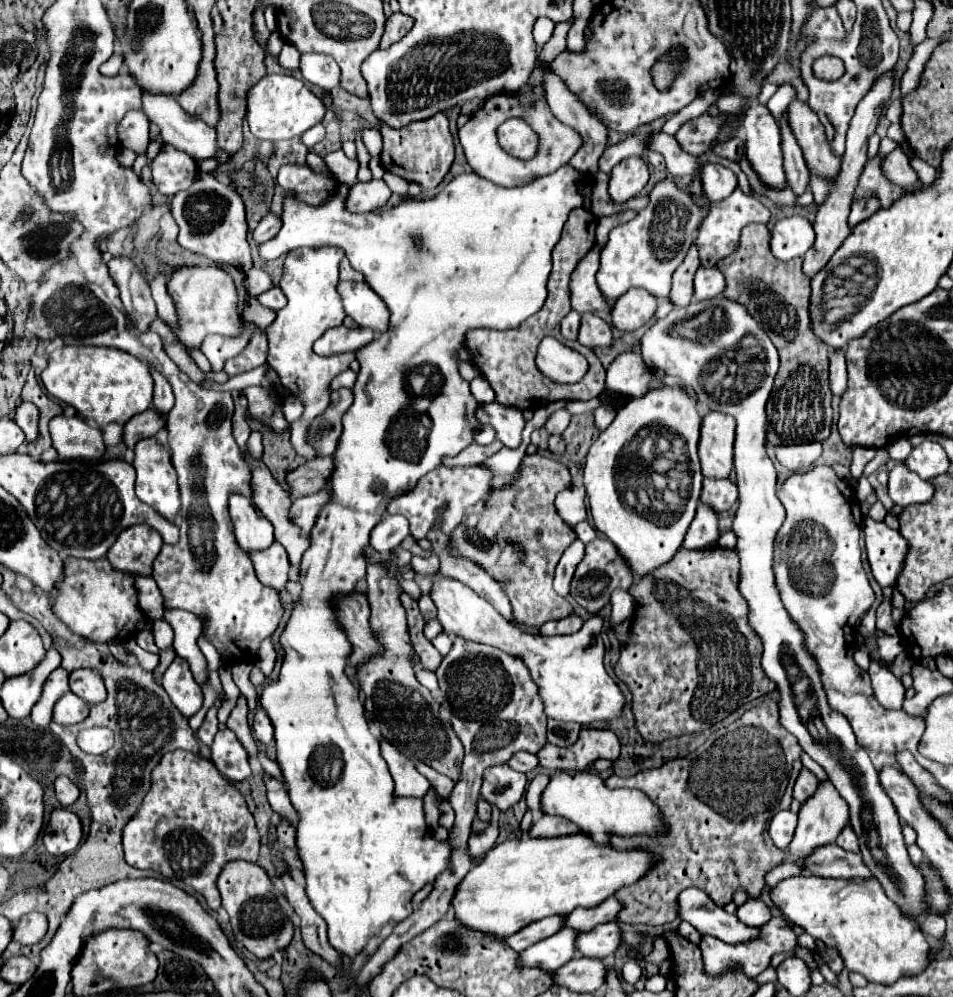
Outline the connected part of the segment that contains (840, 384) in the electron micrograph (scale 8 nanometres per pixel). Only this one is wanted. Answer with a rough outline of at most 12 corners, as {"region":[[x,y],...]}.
{"region":[[842,351],[830,355],[830,391],[846,391],[846,361]]}

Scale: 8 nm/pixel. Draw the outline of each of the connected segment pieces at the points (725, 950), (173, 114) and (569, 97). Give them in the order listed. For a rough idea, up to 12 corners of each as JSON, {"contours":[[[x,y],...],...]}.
{"contours":[[[774,915],[762,937],[730,945],[702,937],[710,975],[742,967],[760,975],[776,953],[798,945],[792,925]],[[142,91],[142,111],[164,143],[192,159],[230,155],[216,129],[184,113],[176,97]],[[544,73],[546,101],[560,123],[582,137],[570,165],[594,175],[608,141],[600,119]]]}

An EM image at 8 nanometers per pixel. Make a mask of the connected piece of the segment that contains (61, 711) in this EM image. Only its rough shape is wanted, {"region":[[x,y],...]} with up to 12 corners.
{"region":[[68,691],[56,701],[52,721],[76,725],[88,717],[88,703]]}

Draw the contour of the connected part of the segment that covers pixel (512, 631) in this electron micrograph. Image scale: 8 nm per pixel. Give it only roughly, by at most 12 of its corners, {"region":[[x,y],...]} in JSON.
{"region":[[456,579],[430,597],[446,633],[522,657],[544,711],[590,725],[622,717],[602,619],[530,635]]}

